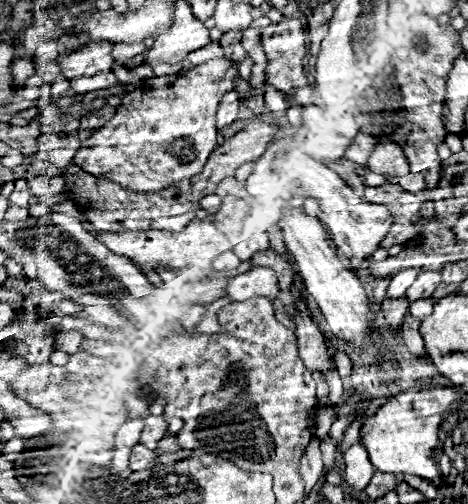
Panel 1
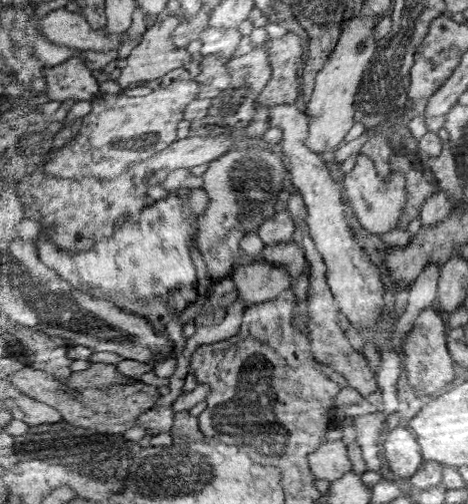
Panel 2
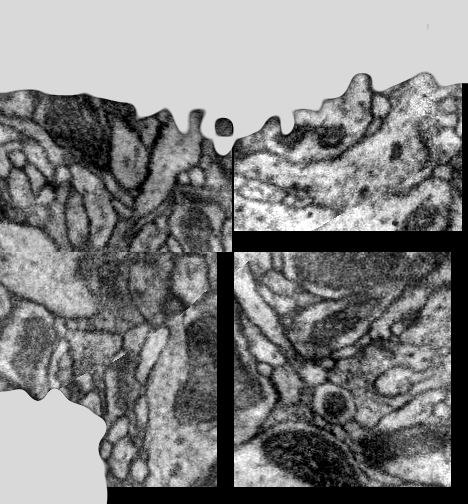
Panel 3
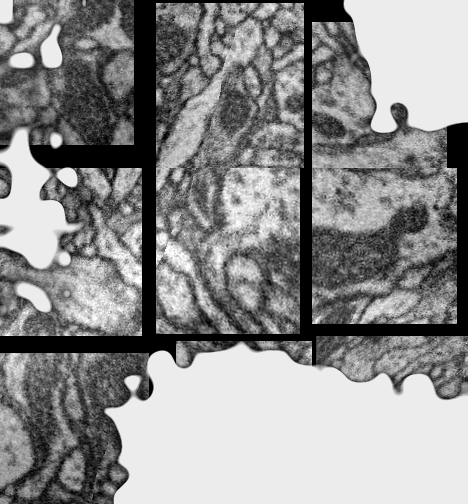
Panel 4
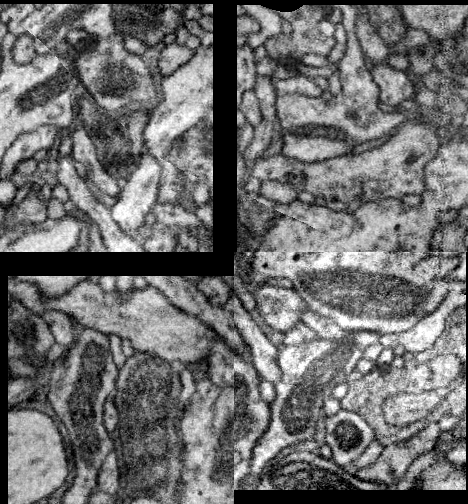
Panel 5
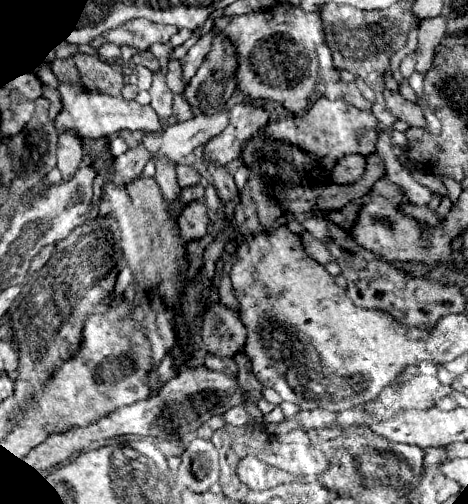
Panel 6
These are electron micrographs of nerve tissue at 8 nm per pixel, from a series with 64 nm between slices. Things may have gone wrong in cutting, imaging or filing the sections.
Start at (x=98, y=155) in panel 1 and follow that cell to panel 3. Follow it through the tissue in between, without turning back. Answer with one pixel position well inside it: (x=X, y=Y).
(x=327, y=126)

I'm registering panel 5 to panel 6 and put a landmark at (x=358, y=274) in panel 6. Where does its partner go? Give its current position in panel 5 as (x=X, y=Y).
(x=330, y=187)

